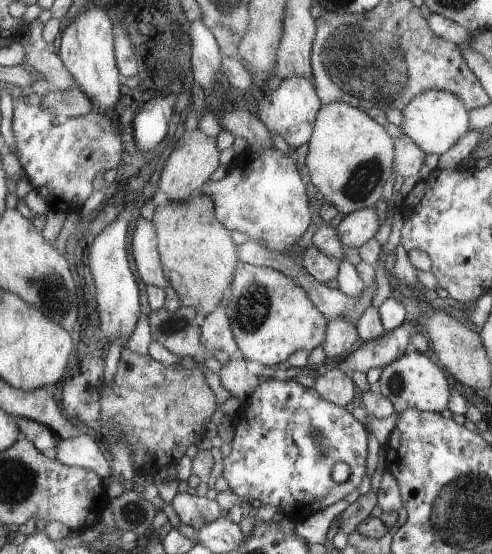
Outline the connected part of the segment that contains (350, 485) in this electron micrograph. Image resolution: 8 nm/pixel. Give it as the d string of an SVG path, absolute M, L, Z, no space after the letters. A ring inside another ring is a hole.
M272 378L262 379L247 403L230 417L235 435L231 441L231 452L223 459L222 476L240 499L252 499L255 504L277 507L279 516L287 516L296 525L311 514L345 499L349 491L359 487L365 475L367 431L359 421L355 423L349 411L329 403L320 392L303 387L297 381L282 382ZM337 463L347 463L351 469L345 482L333 479L332 469Z

